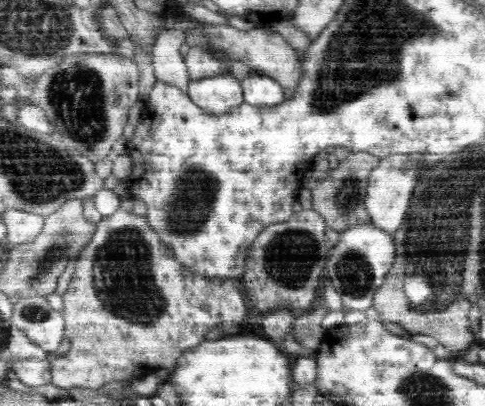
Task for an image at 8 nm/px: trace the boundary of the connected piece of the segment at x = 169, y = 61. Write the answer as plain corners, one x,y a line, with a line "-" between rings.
183,31
161,32
152,49
152,67
157,80
173,84
187,94
189,71
180,53
185,43

